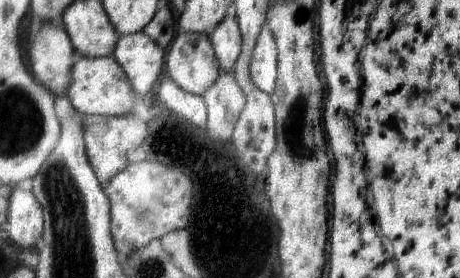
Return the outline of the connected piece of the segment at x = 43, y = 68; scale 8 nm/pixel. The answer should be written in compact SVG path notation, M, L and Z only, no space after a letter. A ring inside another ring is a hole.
M54 18L51 22L38 24L34 19L24 21L27 51L31 62L33 77L41 82L53 95L54 99L66 96L69 84L72 82L72 67L77 53L71 43L70 37L61 18ZM31 31L31 35L27 35Z

